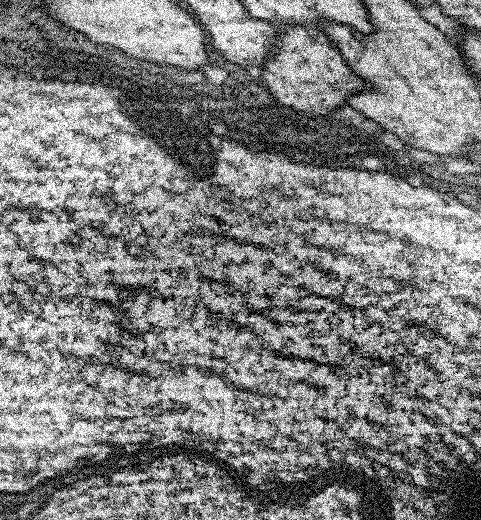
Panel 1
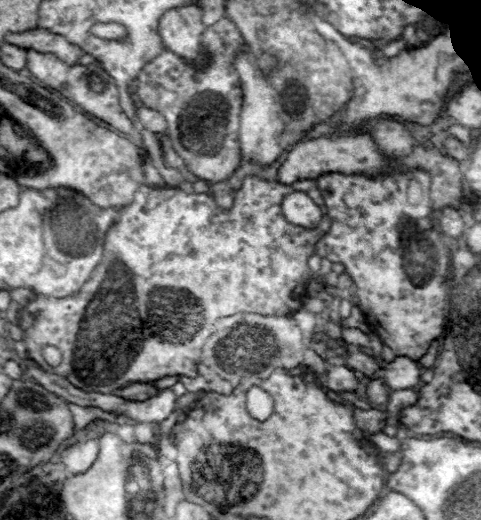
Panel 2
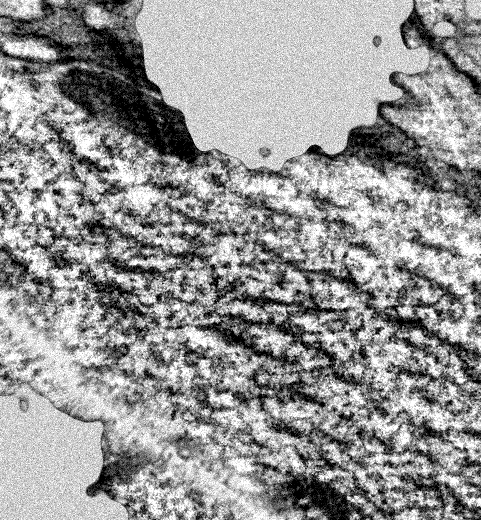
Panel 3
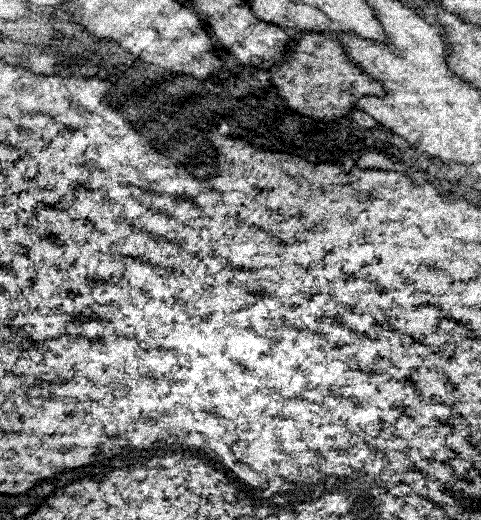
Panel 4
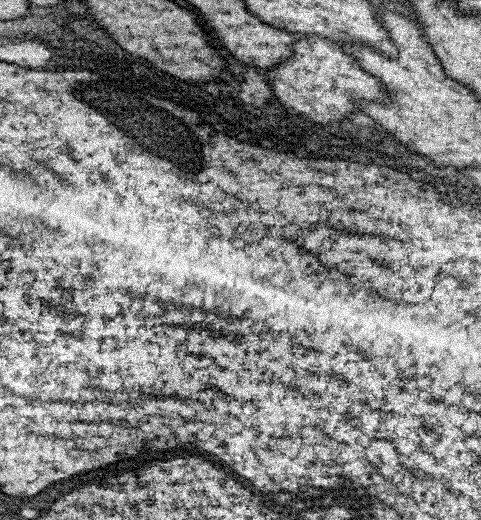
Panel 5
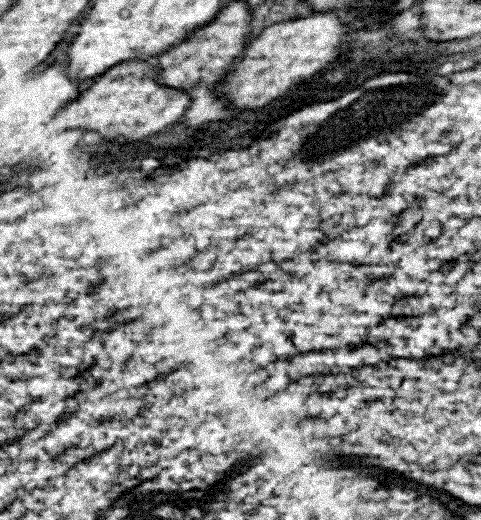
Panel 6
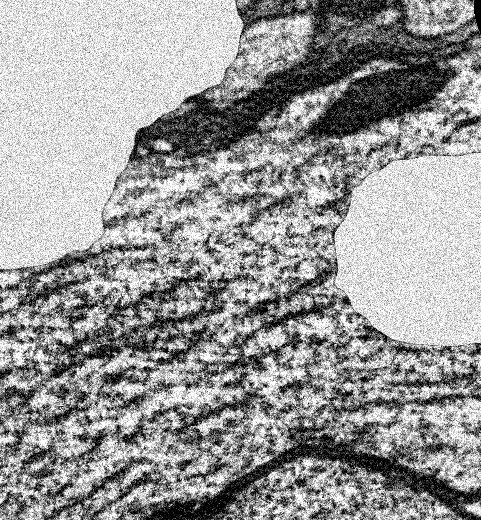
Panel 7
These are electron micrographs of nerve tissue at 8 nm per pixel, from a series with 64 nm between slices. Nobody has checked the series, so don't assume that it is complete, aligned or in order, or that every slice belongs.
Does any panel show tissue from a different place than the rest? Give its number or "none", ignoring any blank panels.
2

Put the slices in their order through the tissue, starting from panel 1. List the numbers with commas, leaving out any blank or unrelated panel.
1, 4, 5, 3, 6, 7

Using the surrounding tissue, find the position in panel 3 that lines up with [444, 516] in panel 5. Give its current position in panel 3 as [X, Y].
[425, 507]

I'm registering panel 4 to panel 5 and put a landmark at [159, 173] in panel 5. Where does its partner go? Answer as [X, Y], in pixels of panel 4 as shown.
[170, 176]

